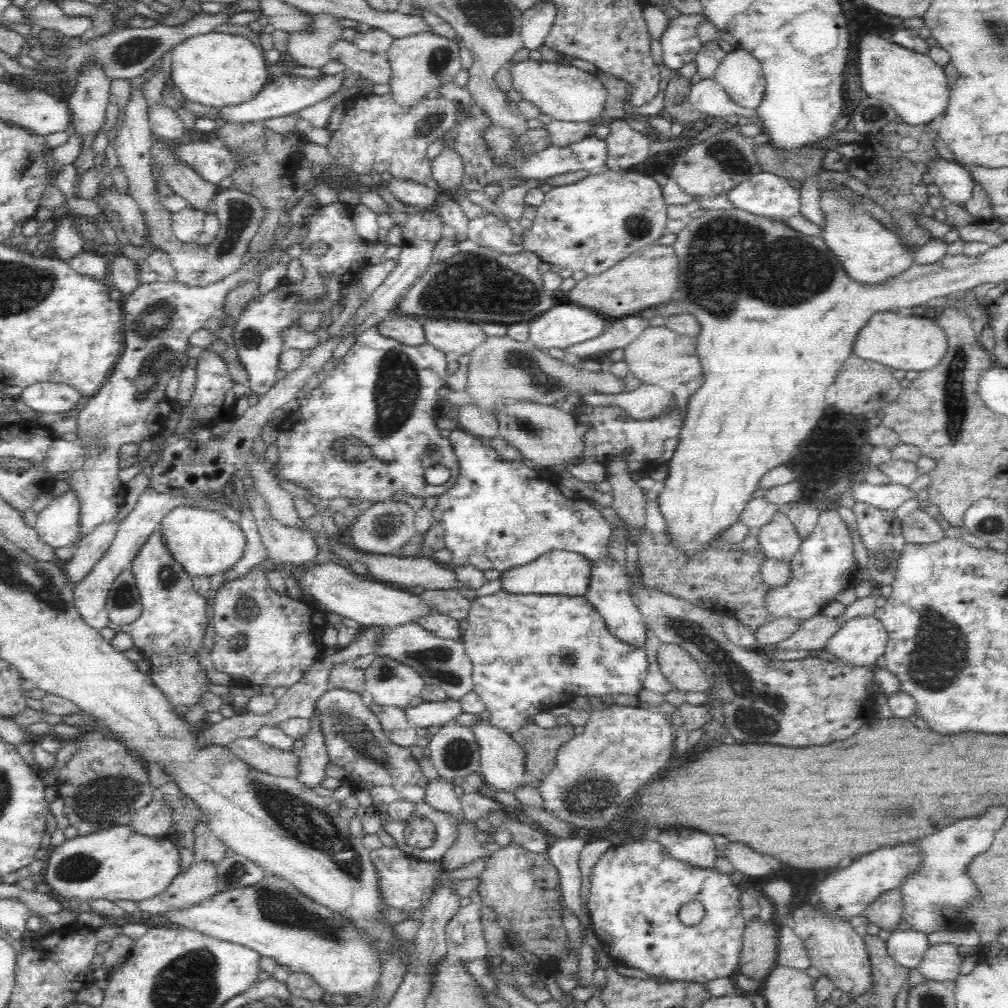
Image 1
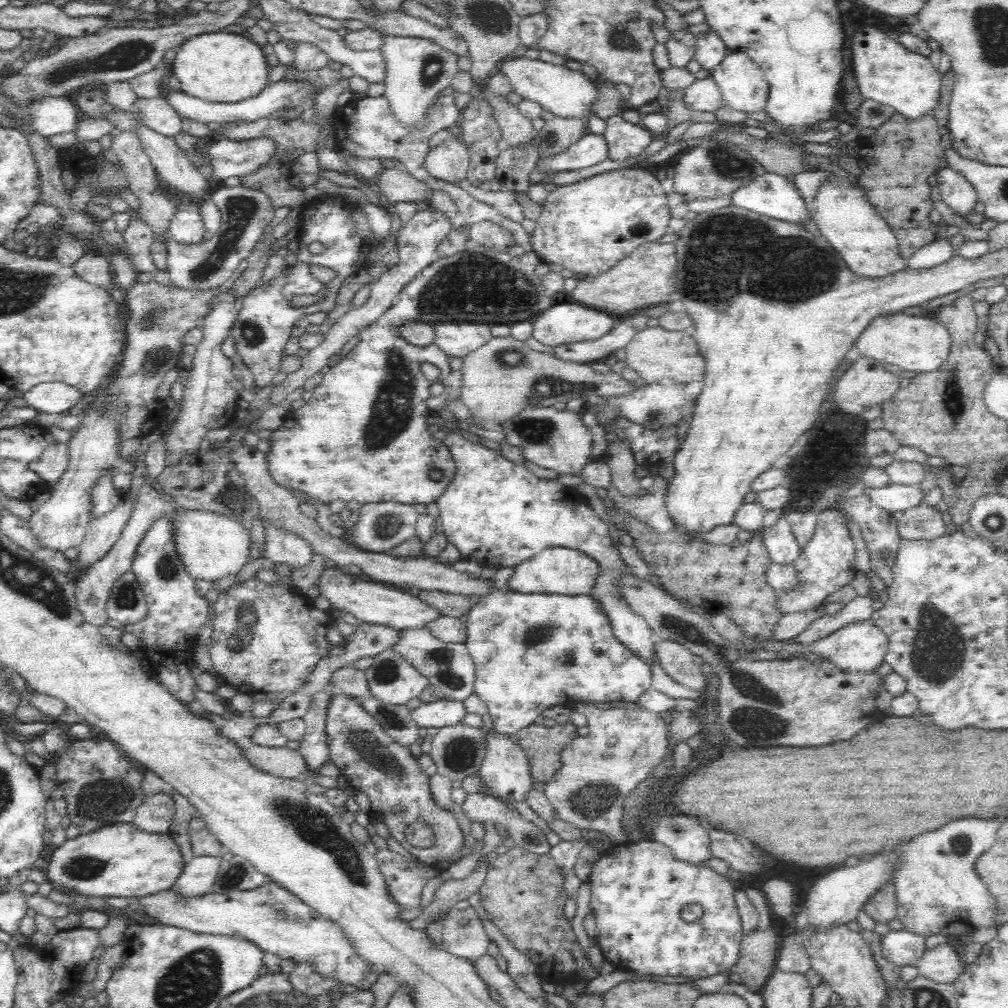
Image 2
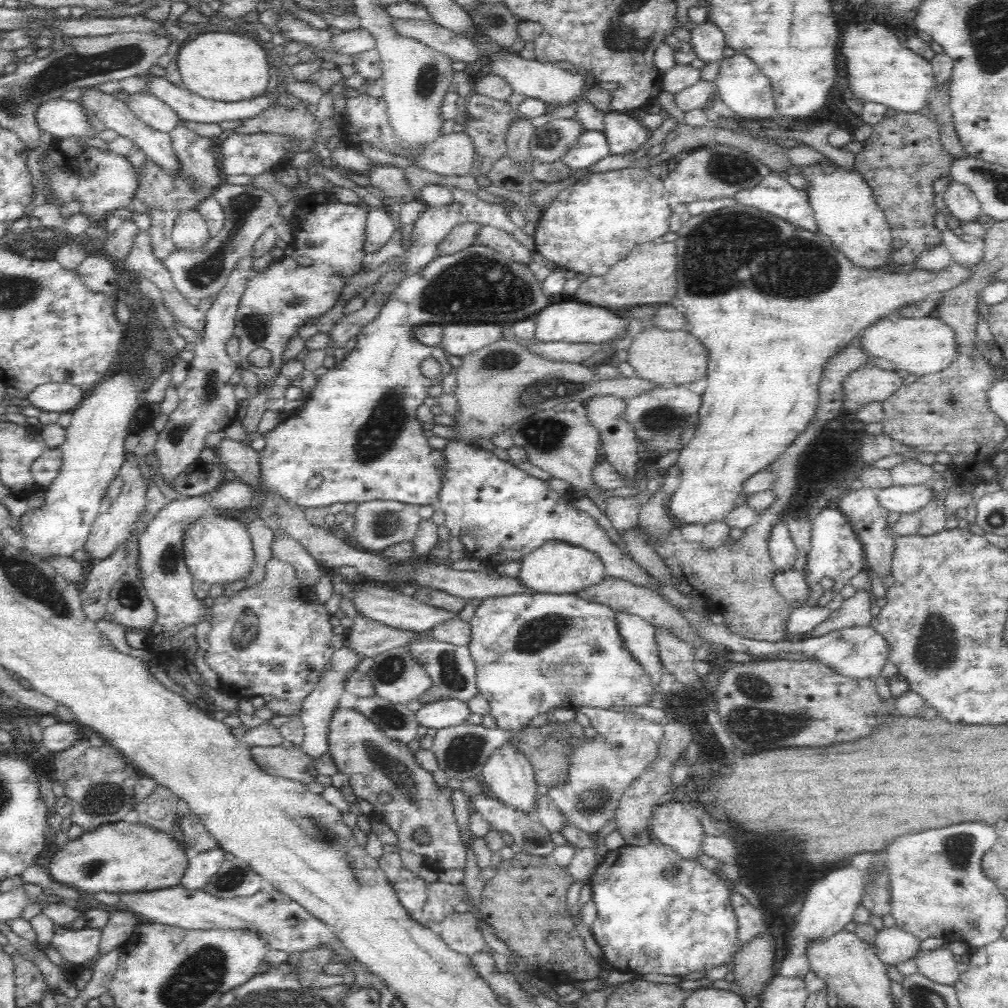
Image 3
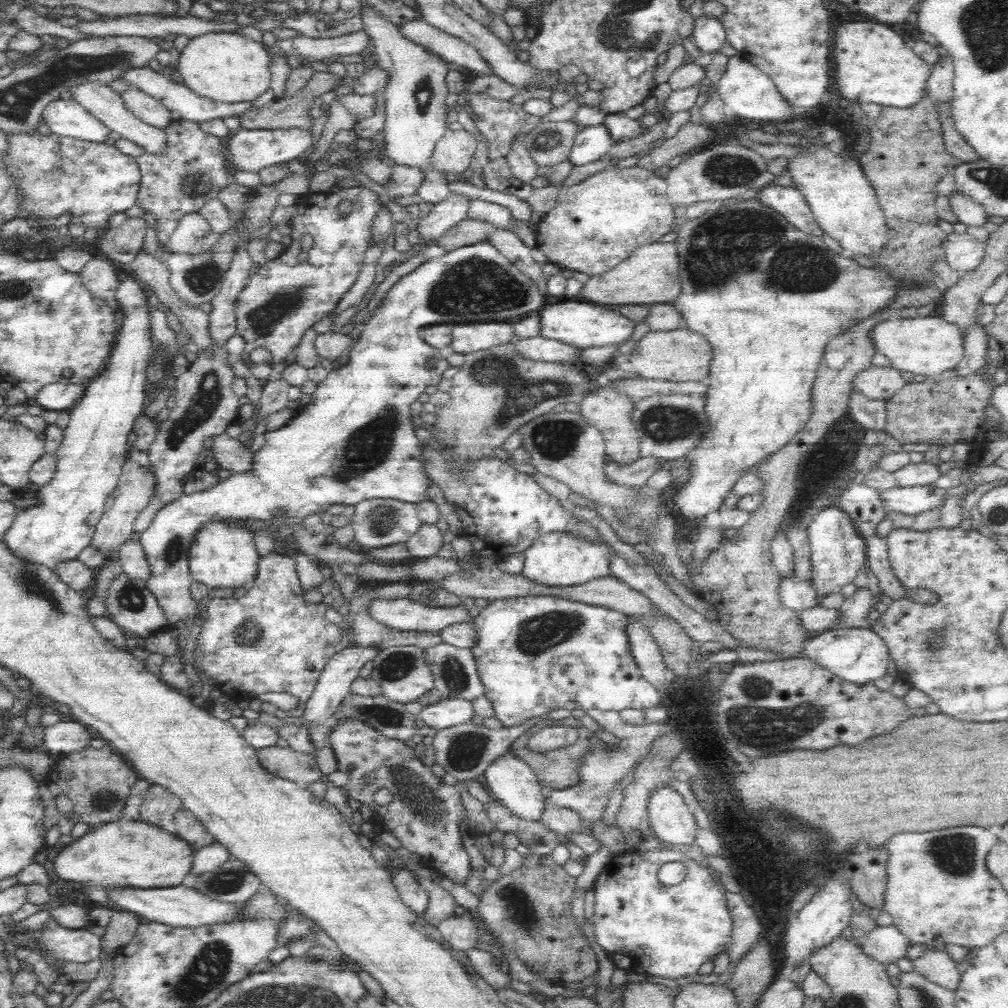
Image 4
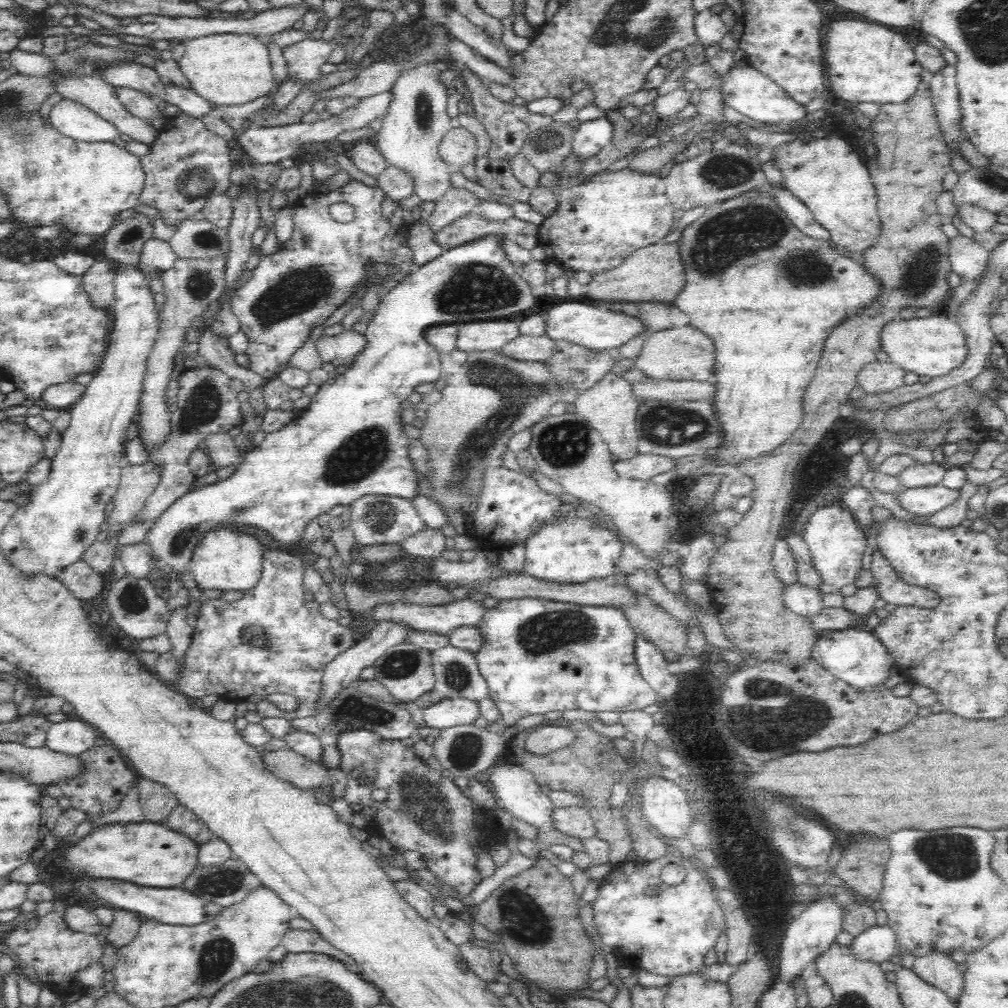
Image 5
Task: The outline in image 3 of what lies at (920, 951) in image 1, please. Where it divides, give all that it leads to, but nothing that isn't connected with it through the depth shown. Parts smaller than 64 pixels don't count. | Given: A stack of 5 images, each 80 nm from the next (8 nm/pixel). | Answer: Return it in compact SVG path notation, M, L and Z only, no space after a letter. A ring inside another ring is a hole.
M883 927L877 930L872 942L872 951L884 965L898 965L904 960L916 957L918 939L905 930L893 927Z

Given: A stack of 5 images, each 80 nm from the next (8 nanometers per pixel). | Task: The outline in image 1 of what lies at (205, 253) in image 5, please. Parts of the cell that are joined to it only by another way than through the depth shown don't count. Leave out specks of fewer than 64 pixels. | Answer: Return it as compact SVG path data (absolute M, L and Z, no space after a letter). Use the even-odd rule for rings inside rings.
M184 203L184 208L173 213L171 230L174 237L184 245L196 244L203 232L205 214Z

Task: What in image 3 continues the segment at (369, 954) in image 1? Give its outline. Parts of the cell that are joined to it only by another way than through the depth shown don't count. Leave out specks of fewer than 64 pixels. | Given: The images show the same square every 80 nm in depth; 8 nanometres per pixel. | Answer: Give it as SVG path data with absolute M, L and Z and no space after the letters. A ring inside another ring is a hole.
M181 884L170 888L158 888L141 892L120 892L118 894L119 900L126 906L127 910L134 915L140 914L142 918L150 920L152 923L163 924L166 926L183 928L184 930L208 930L212 928L247 928L248 930L255 930L259 932L270 945L270 948L274 950L285 950L292 954L292 952L306 952L310 948L316 948L320 944L328 944L330 948L337 952L339 960L347 963L345 958L348 958L346 950L342 948L342 943L338 940L338 937L334 935L334 927L328 927L328 925L322 923L322 921L314 918L306 909L298 905L298 903L290 900L290 897L274 890L270 893L264 893L258 891L256 894L249 897L226 897L222 899L220 897L214 897L206 891L200 890L188 890Z

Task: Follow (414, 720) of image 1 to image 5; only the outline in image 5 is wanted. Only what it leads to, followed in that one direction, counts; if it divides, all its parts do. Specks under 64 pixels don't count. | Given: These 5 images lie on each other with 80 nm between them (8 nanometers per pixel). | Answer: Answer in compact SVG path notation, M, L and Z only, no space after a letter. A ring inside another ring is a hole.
M466 698L441 700L423 712L426 727L440 730L452 726L474 726L481 717L480 704Z

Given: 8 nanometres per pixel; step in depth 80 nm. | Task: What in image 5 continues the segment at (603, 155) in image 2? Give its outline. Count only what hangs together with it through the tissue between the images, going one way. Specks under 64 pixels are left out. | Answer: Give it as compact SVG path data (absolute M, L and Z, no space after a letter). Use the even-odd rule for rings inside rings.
M602 116L602 118L578 122L575 128L572 143L573 153L589 159L610 142L614 125L605 116Z

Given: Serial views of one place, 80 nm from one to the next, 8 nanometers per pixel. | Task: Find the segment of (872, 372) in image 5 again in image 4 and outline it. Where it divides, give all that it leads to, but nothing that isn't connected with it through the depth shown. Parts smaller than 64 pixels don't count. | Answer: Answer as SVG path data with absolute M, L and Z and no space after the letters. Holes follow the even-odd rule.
M872 364L856 375L853 390L857 390L870 400L884 400L892 398L904 385L902 371L889 366Z

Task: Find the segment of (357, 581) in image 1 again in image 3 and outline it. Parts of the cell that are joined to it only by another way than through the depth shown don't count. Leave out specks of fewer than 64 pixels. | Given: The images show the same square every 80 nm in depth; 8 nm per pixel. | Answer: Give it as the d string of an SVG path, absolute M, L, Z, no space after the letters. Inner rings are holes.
M364 584L361 588L353 589L353 597L356 610L362 616L372 618L376 622L382 622L386 626L398 628L398 630L411 630L412 632L423 633L431 631L443 622L459 618L458 612L450 612L435 606L428 606L413 596L396 593L386 586L378 588Z

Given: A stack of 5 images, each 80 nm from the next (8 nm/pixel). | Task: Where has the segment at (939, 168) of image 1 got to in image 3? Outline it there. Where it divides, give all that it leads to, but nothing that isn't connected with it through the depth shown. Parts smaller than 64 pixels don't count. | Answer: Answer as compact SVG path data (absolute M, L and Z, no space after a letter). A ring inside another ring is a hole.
M954 180L948 185L948 190L943 197L948 205L948 210L961 224L976 223L983 215L981 205L974 194L968 187Z

